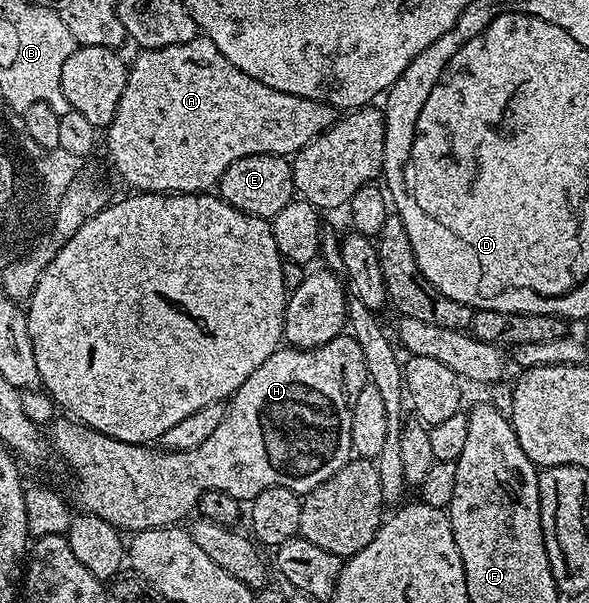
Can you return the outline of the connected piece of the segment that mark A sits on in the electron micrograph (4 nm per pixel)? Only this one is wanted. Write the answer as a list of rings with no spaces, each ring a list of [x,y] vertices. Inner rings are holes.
[[[196,35],[188,42],[176,46],[164,46],[163,48],[147,48],[137,53],[134,64],[129,65],[126,73],[126,85],[124,94],[120,94],[120,106],[116,106],[116,118],[112,118],[109,128],[104,132],[104,144],[106,140],[106,156],[114,167],[114,172],[127,184],[127,189],[138,192],[204,192],[209,193],[219,183],[221,176],[232,162],[244,158],[246,155],[276,155],[285,158],[293,157],[308,142],[312,142],[324,130],[334,125],[336,110],[331,104],[325,104],[319,100],[300,98],[292,94],[284,94],[280,90],[272,90],[272,86],[264,86],[264,82],[256,82],[256,78],[248,78],[244,70],[232,66],[220,50],[216,50],[216,42],[212,42],[204,35]]]

